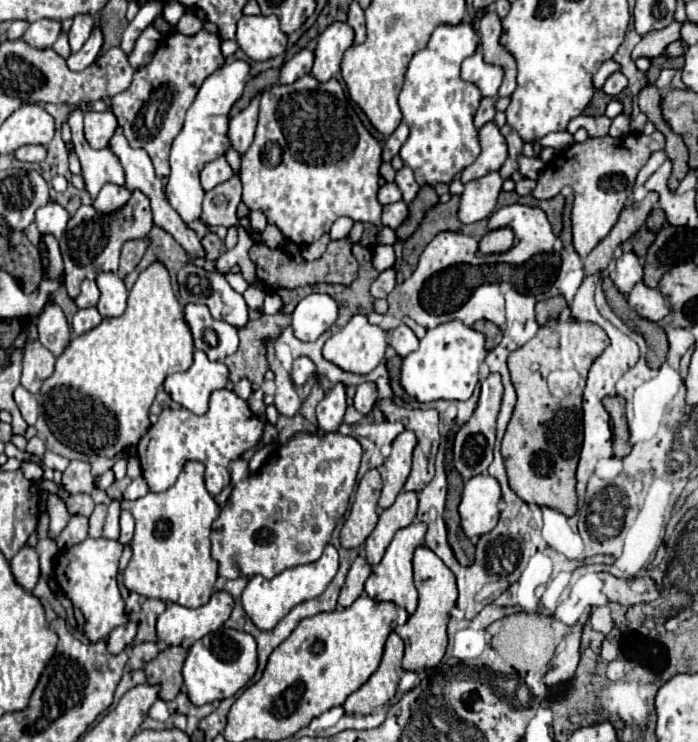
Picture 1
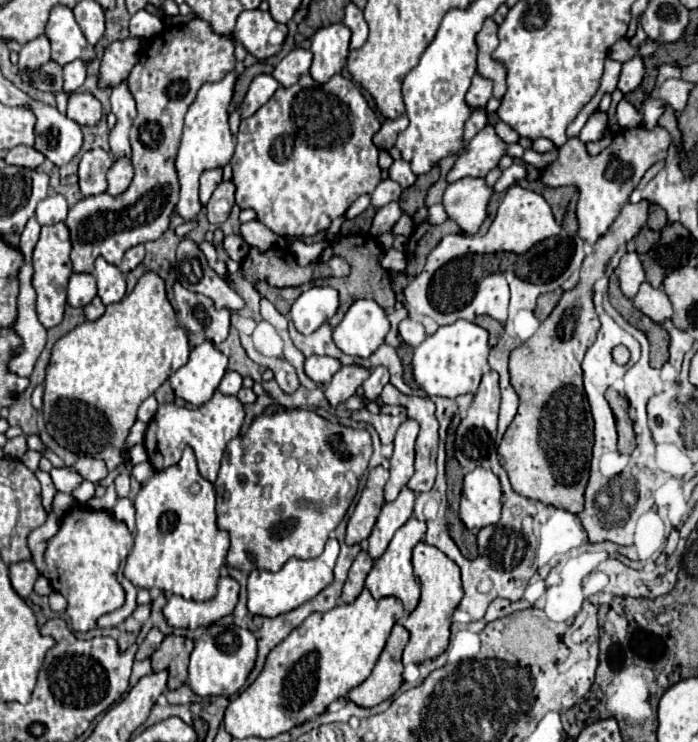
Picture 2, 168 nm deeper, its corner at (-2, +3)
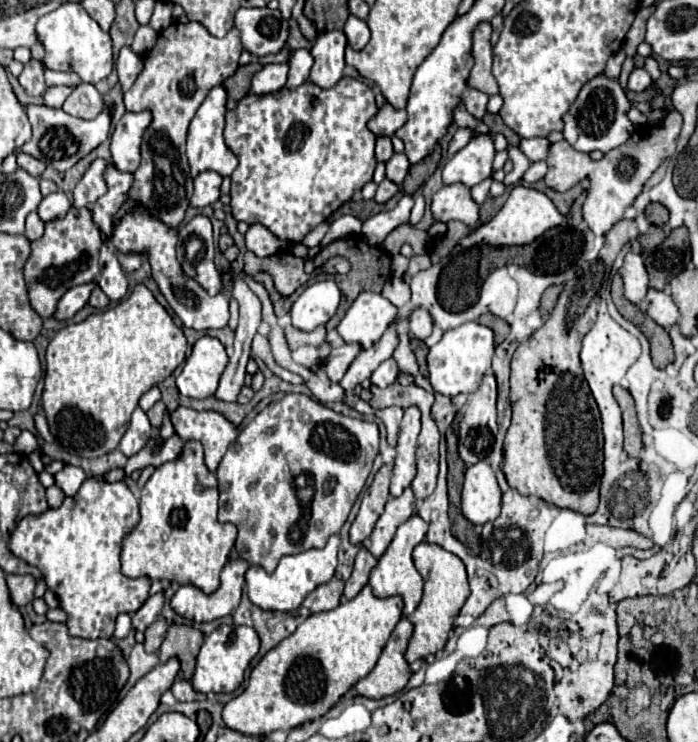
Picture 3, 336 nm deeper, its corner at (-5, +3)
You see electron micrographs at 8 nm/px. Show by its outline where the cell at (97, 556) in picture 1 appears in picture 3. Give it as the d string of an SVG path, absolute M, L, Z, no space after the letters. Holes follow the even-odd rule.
M103 475L87 477L81 489L65 497L59 507L49 507L43 513L27 515L23 517L15 531L9 537L9 549L15 557L23 559L27 565L37 567L43 573L43 579L47 583L47 589L53 591L59 599L59 607L67 613L67 627L71 637L83 637L83 639L99 639L99 637L113 637L115 631L115 619L121 613L135 613L141 609L141 605L149 599L149 577L125 577L119 569L119 549L121 541L127 531L133 529L139 521L139 501L129 491L125 481L109 483L103 479Z

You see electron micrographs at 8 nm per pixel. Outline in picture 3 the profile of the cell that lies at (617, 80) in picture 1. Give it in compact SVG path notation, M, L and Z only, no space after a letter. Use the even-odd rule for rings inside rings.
M633 69L633 73L629 75L629 83L627 83L627 89L631 91L645 91L647 87L651 87L651 77L645 69Z

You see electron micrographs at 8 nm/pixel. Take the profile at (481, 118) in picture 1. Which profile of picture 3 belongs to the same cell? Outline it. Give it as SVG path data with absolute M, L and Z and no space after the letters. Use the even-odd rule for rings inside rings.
M457 129L457 133L453 135L451 143L449 143L449 155L455 155L461 147L465 147L471 141L473 133L469 129Z

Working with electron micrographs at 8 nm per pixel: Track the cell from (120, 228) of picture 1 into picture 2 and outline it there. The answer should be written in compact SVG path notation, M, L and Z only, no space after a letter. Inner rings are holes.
M192 19L184 25L174 25L164 29L160 35L156 35L146 51L142 53L140 61L136 63L136 67L132 69L130 77L128 77L128 89L136 101L136 109L138 115L132 123L132 131L130 131L130 145L132 145L132 163L136 163L136 175L132 185L116 197L110 197L106 193L102 195L94 195L94 197L86 197L82 201L78 201L66 219L66 227L70 231L70 241L72 241L72 267L74 273L92 273L94 261L102 255L108 263L112 265L120 265L122 255L138 245L138 243L146 243L146 241L154 241L158 239L170 223L170 215L174 213L174 207L178 203L178 177L176 177L176 167L174 167L174 157L180 145L180 133L182 133L182 123L184 123L184 115L190 107L190 103L194 101L198 89L202 87L202 83L208 81L220 81L224 79L226 73L234 71L236 67L236 59L234 59L234 41L228 37L220 37L212 31L210 23L206 23L204 19Z

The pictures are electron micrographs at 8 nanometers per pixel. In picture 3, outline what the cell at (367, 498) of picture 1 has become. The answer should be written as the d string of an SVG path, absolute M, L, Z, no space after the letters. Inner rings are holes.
M383 465L375 473L371 487L367 489L367 493L361 499L361 509L351 525L351 543L357 545L371 535L371 531L389 499L389 479L391 479L391 467Z

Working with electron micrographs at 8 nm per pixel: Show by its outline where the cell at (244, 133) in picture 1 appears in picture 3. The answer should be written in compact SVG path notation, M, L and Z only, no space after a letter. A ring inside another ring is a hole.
M289 57L285 63L269 63L265 65L259 73L253 75L253 85L251 93L255 95L265 95L265 93L275 93L285 85L289 71Z

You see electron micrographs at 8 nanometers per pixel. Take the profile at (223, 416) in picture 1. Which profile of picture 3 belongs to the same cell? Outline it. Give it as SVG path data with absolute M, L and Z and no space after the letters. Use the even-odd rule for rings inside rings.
M179 407L171 413L175 433L183 439L197 439L205 449L205 465L215 471L229 443L237 437L237 429L217 411L195 411Z

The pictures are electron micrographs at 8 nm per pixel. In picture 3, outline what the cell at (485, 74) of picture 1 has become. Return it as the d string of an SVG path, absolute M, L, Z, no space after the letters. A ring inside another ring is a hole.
M465 89L465 91L461 93L461 101L463 101L465 109L467 109L473 117L477 117L477 119L481 119L481 117L487 113L487 101L489 101L489 97L483 95L481 91Z

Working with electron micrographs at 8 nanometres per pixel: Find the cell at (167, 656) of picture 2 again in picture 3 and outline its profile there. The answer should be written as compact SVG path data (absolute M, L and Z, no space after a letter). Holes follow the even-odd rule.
M171 625L159 649L159 659L165 663L171 657L181 661L181 679L191 679L195 673L195 659L203 643L203 633L189 625Z

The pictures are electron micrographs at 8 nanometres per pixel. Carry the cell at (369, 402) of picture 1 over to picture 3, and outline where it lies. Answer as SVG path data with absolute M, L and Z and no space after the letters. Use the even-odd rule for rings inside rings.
M391 357L391 359L383 361L383 363L373 371L373 375L371 375L371 383L375 383L377 387L387 387L387 385L395 383L397 373L399 373L397 361Z

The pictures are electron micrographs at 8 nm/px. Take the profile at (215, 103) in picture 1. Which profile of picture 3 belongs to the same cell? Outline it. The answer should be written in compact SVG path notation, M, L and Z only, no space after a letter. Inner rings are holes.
M213 87L201 107L197 109L195 117L191 119L189 133L186 139L186 156L191 165L191 175L199 175L201 171L217 171L221 177L227 177L237 167L237 157L231 153L231 149L225 145L223 139L223 127L225 127L225 97L227 93L223 87Z

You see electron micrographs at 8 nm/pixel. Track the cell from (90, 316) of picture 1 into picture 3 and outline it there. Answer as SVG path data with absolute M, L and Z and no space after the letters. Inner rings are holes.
M95 287L95 289L91 291L89 303L91 303L95 309L105 309L105 307L109 305L109 297L107 297L99 287Z

